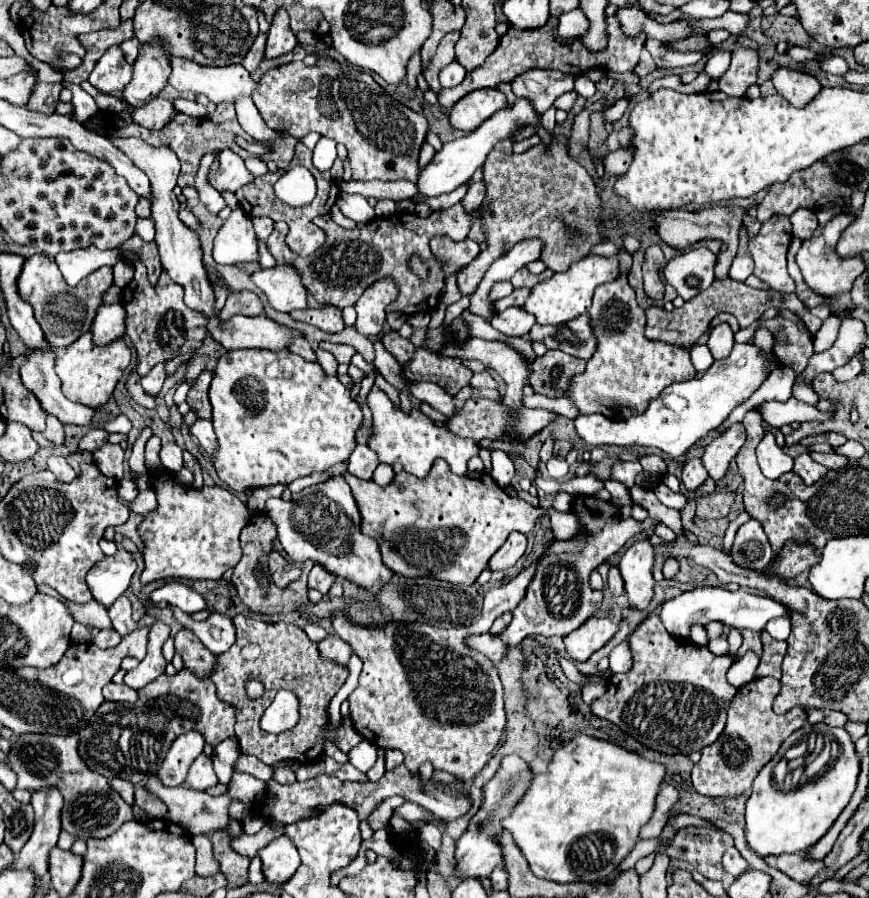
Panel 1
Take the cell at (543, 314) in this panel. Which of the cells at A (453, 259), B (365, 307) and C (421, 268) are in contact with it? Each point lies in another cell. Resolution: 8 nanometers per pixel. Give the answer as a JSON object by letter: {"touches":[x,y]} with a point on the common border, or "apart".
{"A":"apart","B":"apart","C":"apart"}

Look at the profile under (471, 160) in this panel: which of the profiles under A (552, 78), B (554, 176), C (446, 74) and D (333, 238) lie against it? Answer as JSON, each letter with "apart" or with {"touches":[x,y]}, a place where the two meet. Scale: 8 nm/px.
{"A":{"touches":[530,104]},"B":{"touches":[548,144]},"C":"apart","D":{"touches":[406,211]}}

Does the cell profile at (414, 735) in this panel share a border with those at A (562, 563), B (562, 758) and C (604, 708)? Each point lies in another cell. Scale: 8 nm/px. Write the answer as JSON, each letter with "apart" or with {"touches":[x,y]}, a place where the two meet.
{"A":{"touches":[477,648]},"B":"apart","C":"apart"}

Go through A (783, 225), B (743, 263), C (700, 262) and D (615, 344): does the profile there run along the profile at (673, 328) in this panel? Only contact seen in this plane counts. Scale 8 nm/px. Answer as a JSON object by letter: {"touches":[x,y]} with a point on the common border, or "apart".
{"A":{"touches":[780,291]},"B":{"touches":[736,280]},"C":{"touches":[702,291]},"D":{"touches":[657,340]}}

